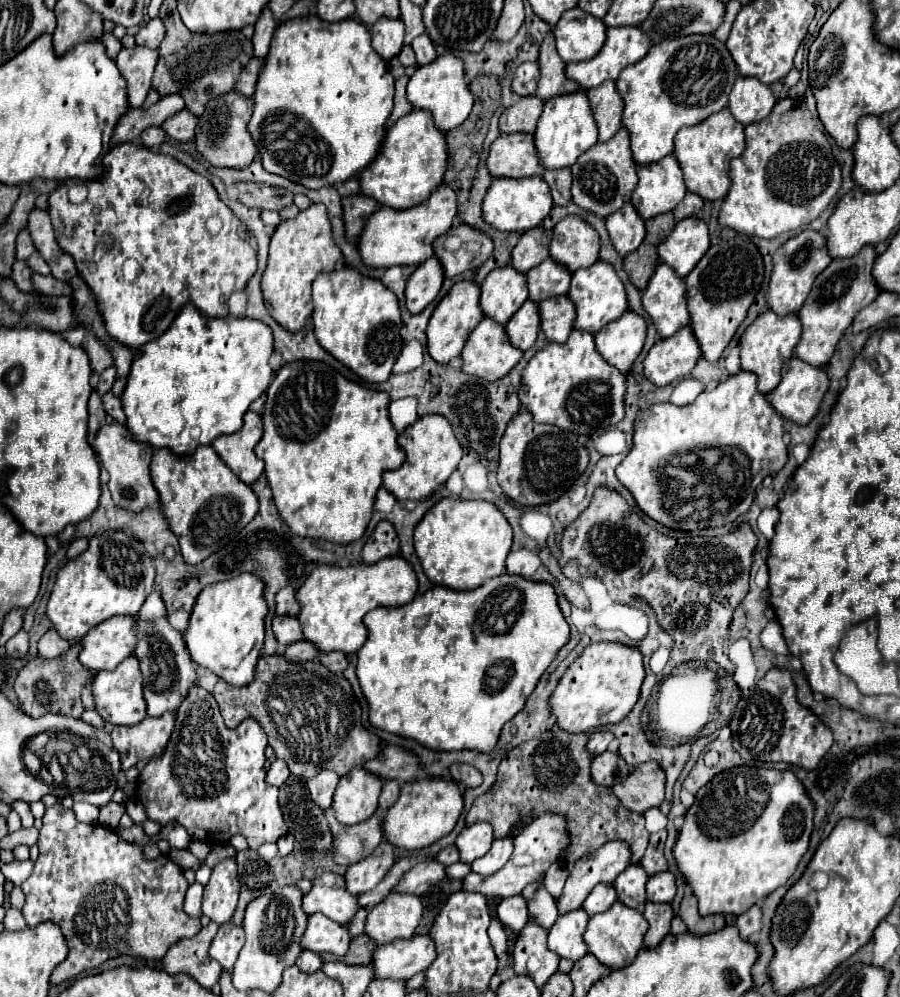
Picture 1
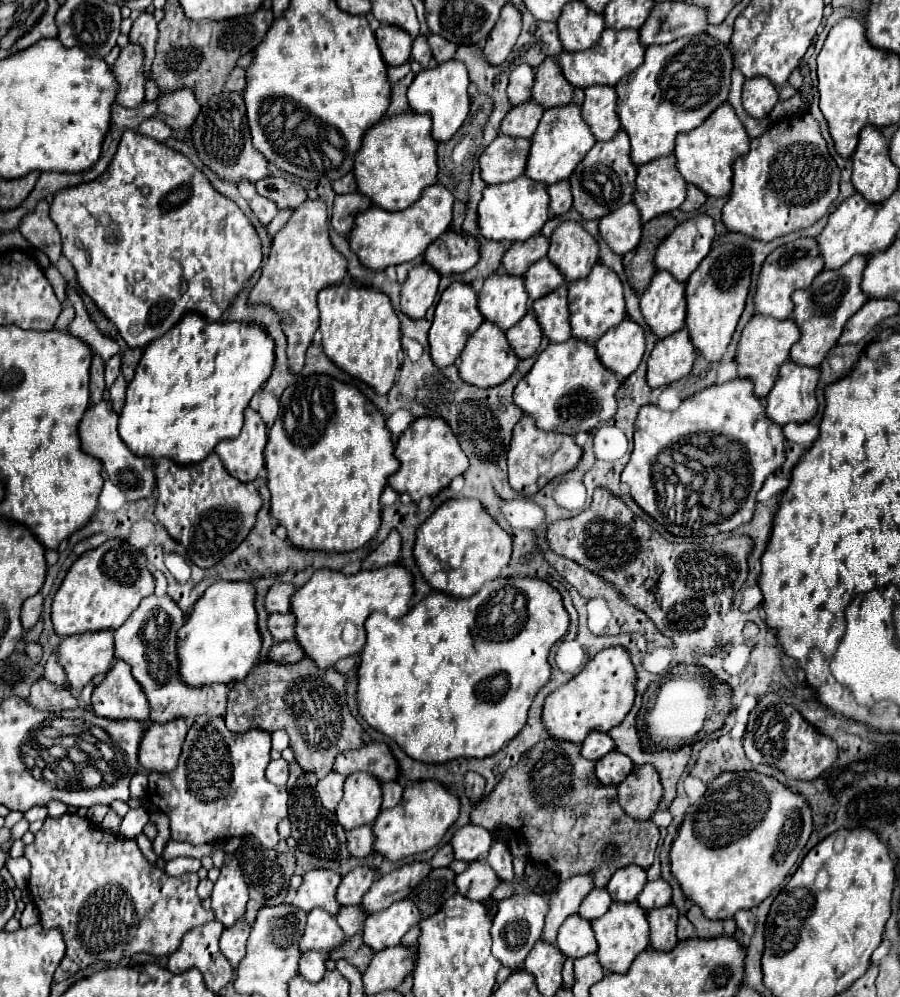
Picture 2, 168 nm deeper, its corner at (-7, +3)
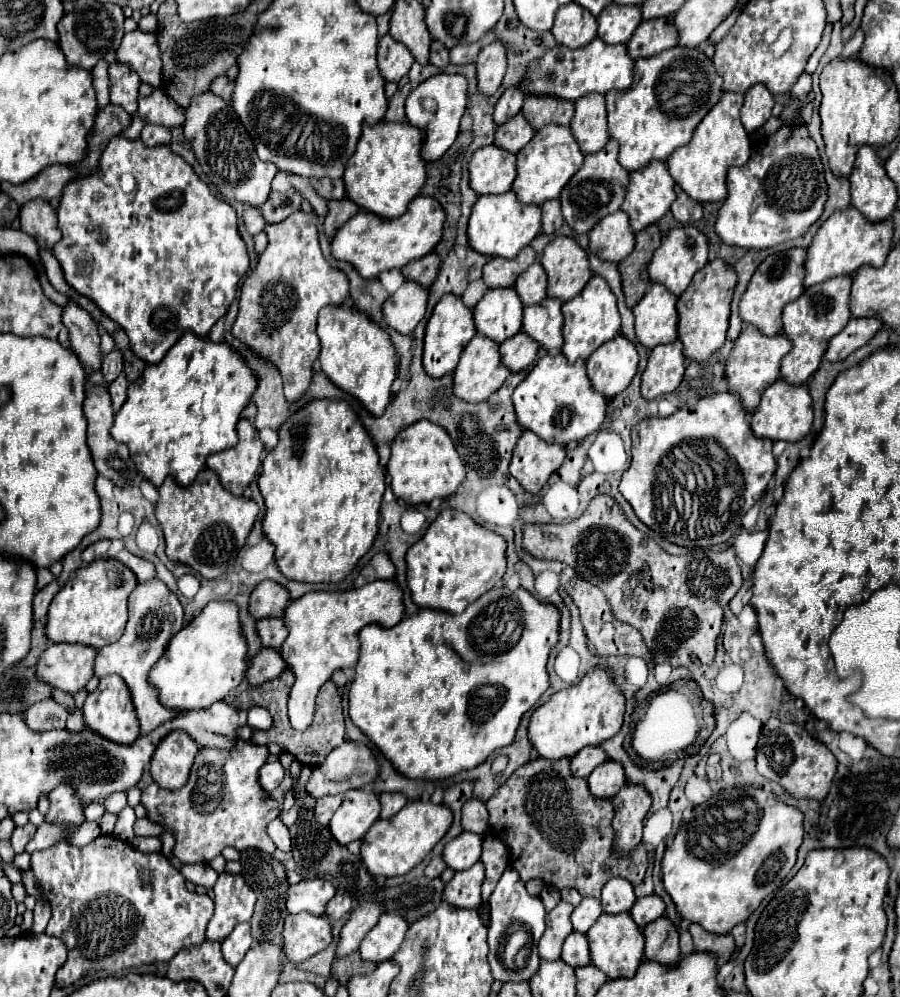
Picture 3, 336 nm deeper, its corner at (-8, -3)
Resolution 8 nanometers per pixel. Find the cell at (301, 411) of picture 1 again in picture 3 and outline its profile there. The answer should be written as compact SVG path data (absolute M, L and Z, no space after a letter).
M318 399L292 415L278 431L280 441L262 461L258 489L266 503L264 537L276 547L274 557L282 575L304 583L338 583L372 547L378 531L378 509L386 489L376 445L346 401Z

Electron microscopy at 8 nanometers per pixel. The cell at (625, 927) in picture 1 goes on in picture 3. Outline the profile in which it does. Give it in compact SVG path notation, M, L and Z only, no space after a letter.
M602 913L586 933L586 939L590 945L592 965L604 971L610 979L636 975L636 969L640 967L644 957L644 937L642 937L642 929L634 923L630 913L618 913L618 915Z

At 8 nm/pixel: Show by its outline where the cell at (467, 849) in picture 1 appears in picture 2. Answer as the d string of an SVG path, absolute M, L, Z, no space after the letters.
M469 823L461 829L457 829L457 833L453 837L455 859L461 859L461 861L483 859L489 851L491 843L493 843L493 835L485 827Z

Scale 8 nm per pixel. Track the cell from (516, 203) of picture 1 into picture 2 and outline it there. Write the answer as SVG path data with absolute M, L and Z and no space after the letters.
M523 175L515 181L487 185L483 189L483 199L479 203L479 227L481 235L485 235L487 239L511 243L525 241L537 235L547 219L549 219L549 193L545 183L533 183L533 179Z

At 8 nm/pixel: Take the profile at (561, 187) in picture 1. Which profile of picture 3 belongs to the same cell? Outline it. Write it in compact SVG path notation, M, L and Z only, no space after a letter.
M558 199L546 201L546 205L540 205L540 209L542 209L542 235L552 235L556 229L562 227L562 211Z

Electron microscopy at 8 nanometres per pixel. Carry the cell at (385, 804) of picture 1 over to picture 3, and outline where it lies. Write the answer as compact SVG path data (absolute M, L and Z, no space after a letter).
M380 793L380 803L382 803L380 819L390 819L406 805L406 797L402 793Z

